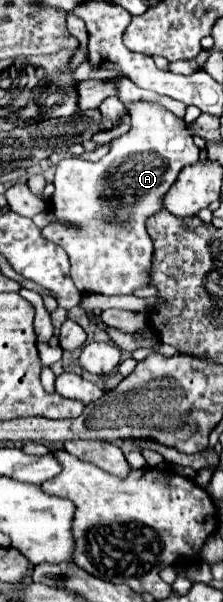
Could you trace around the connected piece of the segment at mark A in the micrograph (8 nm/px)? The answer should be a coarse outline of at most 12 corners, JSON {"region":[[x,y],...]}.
{"region":[[130,104],[102,160],[56,166],[82,294],[148,286],[146,220],[200,154],[182,118]]}

